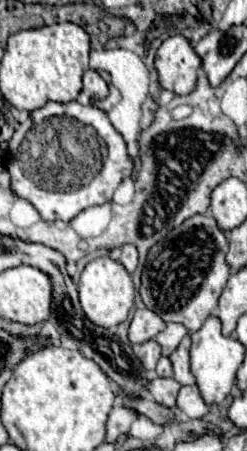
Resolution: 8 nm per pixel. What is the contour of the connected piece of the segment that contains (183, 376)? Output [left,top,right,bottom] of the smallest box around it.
[170,334,194,384]

